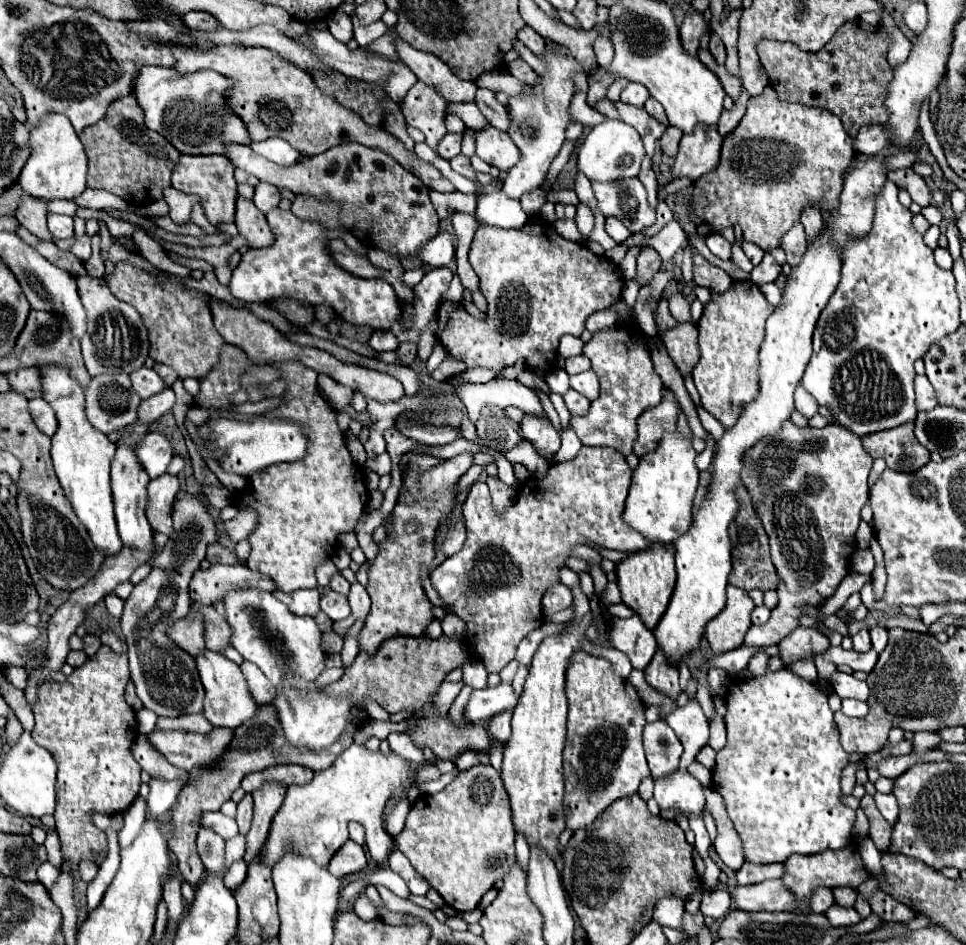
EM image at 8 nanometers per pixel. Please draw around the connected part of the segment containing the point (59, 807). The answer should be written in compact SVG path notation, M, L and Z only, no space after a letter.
M102 645L94 657L88 657L80 667L72 671L72 675L64 683L40 685L38 703L34 705L36 725L32 729L32 739L48 749L58 763L58 779L56 779L56 831L62 843L64 869L78 871L80 859L90 859L102 863L106 857L106 833L96 829L90 821L90 815L106 813L114 815L130 807L130 803L138 797L140 789L140 765L130 757L130 745L138 735L138 723L134 709L124 701L124 689L130 681L128 673L128 655L114 653L110 647Z

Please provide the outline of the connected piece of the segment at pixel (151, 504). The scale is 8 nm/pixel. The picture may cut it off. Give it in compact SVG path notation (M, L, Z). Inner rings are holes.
M168 473L150 481L146 517L148 517L154 531L158 531L158 533L170 533L172 531L170 511L172 511L172 503L176 499L178 489L180 489L178 477L168 475Z

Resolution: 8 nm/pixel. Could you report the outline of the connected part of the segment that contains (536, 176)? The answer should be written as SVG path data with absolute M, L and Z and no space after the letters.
M546 43L540 59L546 63L546 71L538 75L540 81L536 85L524 85L524 97L510 97L506 105L512 119L506 133L510 133L510 139L520 149L518 163L508 171L502 183L502 191L508 197L522 197L522 193L528 193L530 189L542 185L550 163L554 161L566 139L566 127L572 121L568 113L572 95L576 91L572 75L582 73L582 67L564 45L558 45L556 49L556 43Z

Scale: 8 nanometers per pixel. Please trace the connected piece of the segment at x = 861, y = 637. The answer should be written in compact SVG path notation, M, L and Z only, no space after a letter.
M860 629L858 633L854 633L854 635L852 635L852 641L854 641L854 649L856 649L856 651L868 651L868 649L872 649L868 629Z

